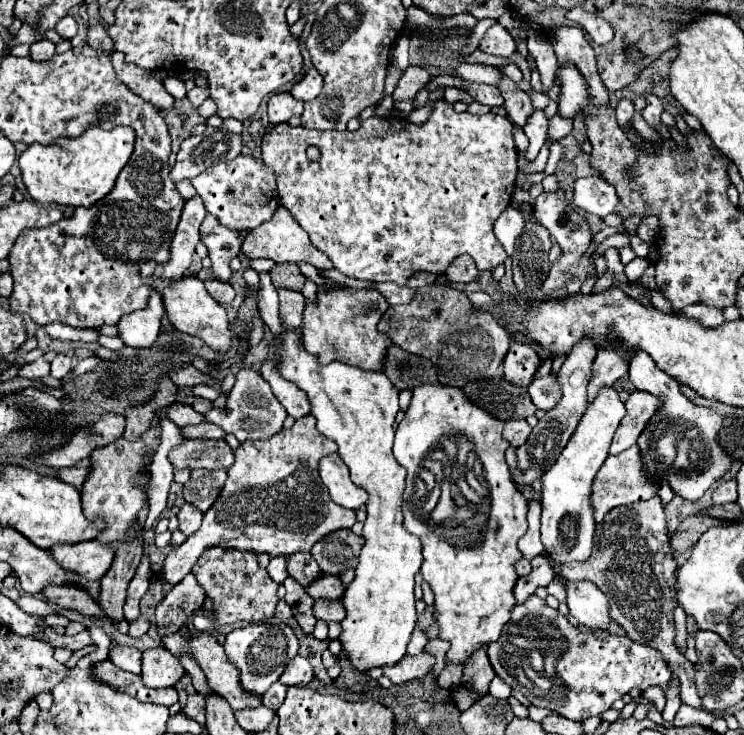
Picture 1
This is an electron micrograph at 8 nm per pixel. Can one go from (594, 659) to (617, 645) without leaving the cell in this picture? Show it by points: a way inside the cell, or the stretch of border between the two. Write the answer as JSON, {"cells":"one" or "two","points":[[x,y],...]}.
{"cells":"one","points":[[608,647]]}

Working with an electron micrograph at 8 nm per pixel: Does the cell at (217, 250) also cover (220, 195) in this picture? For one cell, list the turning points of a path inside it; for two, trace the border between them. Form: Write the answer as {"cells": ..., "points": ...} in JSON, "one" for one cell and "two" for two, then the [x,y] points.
{"cells":"two","points":[[209,213],[212,214],[212,216],[219,218],[220,222],[224,224],[224,226],[233,229],[240,229],[244,233]]}

